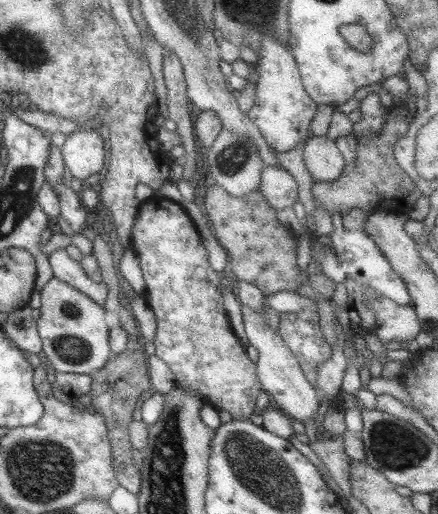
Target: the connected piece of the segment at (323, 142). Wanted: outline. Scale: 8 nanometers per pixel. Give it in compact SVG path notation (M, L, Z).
M326 135L307 138L303 144L302 156L308 173L318 182L337 180L345 166L336 144Z

